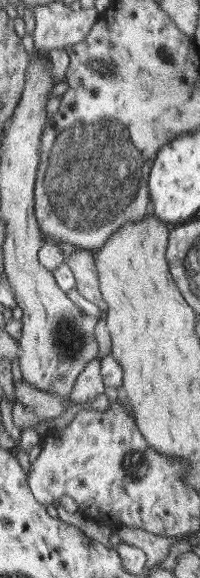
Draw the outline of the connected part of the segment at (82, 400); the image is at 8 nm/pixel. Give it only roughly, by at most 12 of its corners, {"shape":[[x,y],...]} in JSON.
{"shape":[[90,360],[77,377],[74,404],[88,405],[104,394],[101,360]]}

